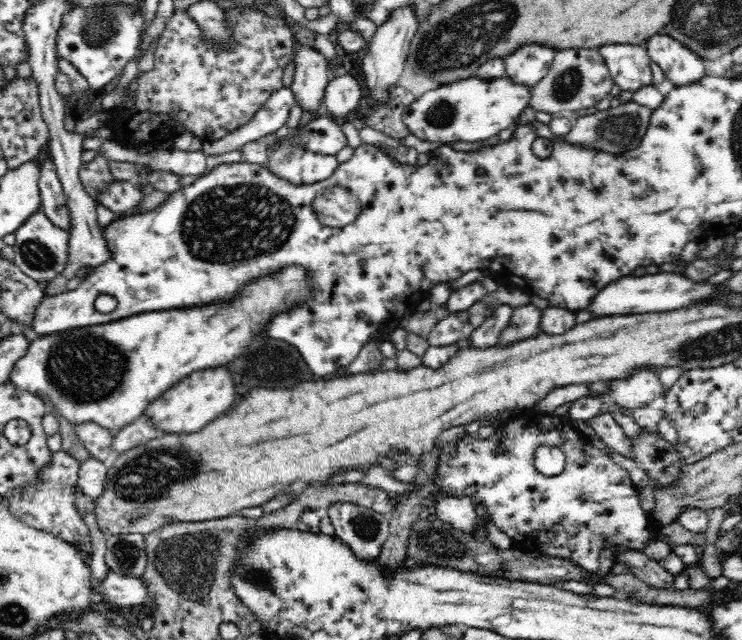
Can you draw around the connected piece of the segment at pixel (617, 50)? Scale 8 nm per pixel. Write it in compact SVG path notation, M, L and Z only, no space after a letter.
M605 44L597 49L604 57L615 84L621 90L636 91L653 84L651 60L644 44Z

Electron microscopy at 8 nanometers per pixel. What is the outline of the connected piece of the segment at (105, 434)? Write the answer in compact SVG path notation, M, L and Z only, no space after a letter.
M86 422L74 426L74 432L82 441L85 449L91 454L92 459L108 463L112 459L112 434L95 422Z

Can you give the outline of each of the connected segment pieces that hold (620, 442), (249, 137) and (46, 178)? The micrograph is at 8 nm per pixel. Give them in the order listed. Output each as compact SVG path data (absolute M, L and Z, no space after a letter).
M608 412L592 416L588 420L589 424L594 428L597 436L606 444L611 450L617 454L626 456L626 458L634 458L632 453L632 441L622 430L622 427L616 423L616 420Z
M284 87L270 95L260 110L248 121L248 124L229 132L220 140L203 142L201 151L206 156L220 156L234 152L246 142L258 140L270 132L276 132L288 120L288 113L294 104L294 93L290 87Z
M48 156L40 164L40 178L38 178L40 187L40 208L43 213L64 231L70 231L70 209L66 202L66 195L58 178L53 158Z

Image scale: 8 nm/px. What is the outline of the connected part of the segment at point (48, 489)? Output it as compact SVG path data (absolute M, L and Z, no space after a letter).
M62 449L51 454L52 460L39 472L39 477L33 485L27 487L12 487L6 504L9 511L32 528L44 530L61 538L64 542L79 546L79 550L92 554L90 530L82 521L82 515L76 507L76 489L80 461L70 456Z

